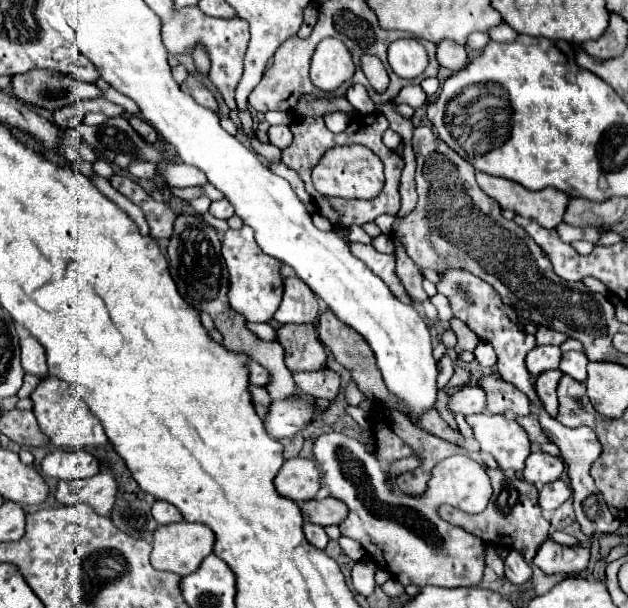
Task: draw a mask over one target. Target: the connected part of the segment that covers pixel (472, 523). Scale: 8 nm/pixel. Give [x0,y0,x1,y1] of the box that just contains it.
[438,468,550,562]

